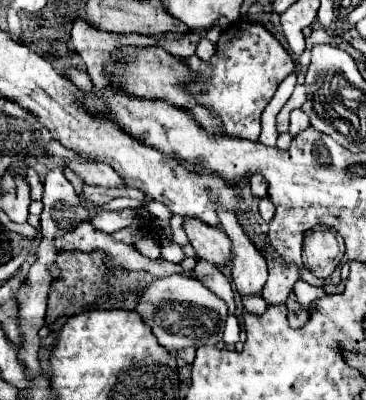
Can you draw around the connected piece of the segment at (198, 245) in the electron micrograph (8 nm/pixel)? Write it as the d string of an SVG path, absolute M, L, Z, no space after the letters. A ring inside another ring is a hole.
M184 221L184 231L196 251L196 255L216 267L224 267L232 261L232 241L220 229L202 225L202 221Z

